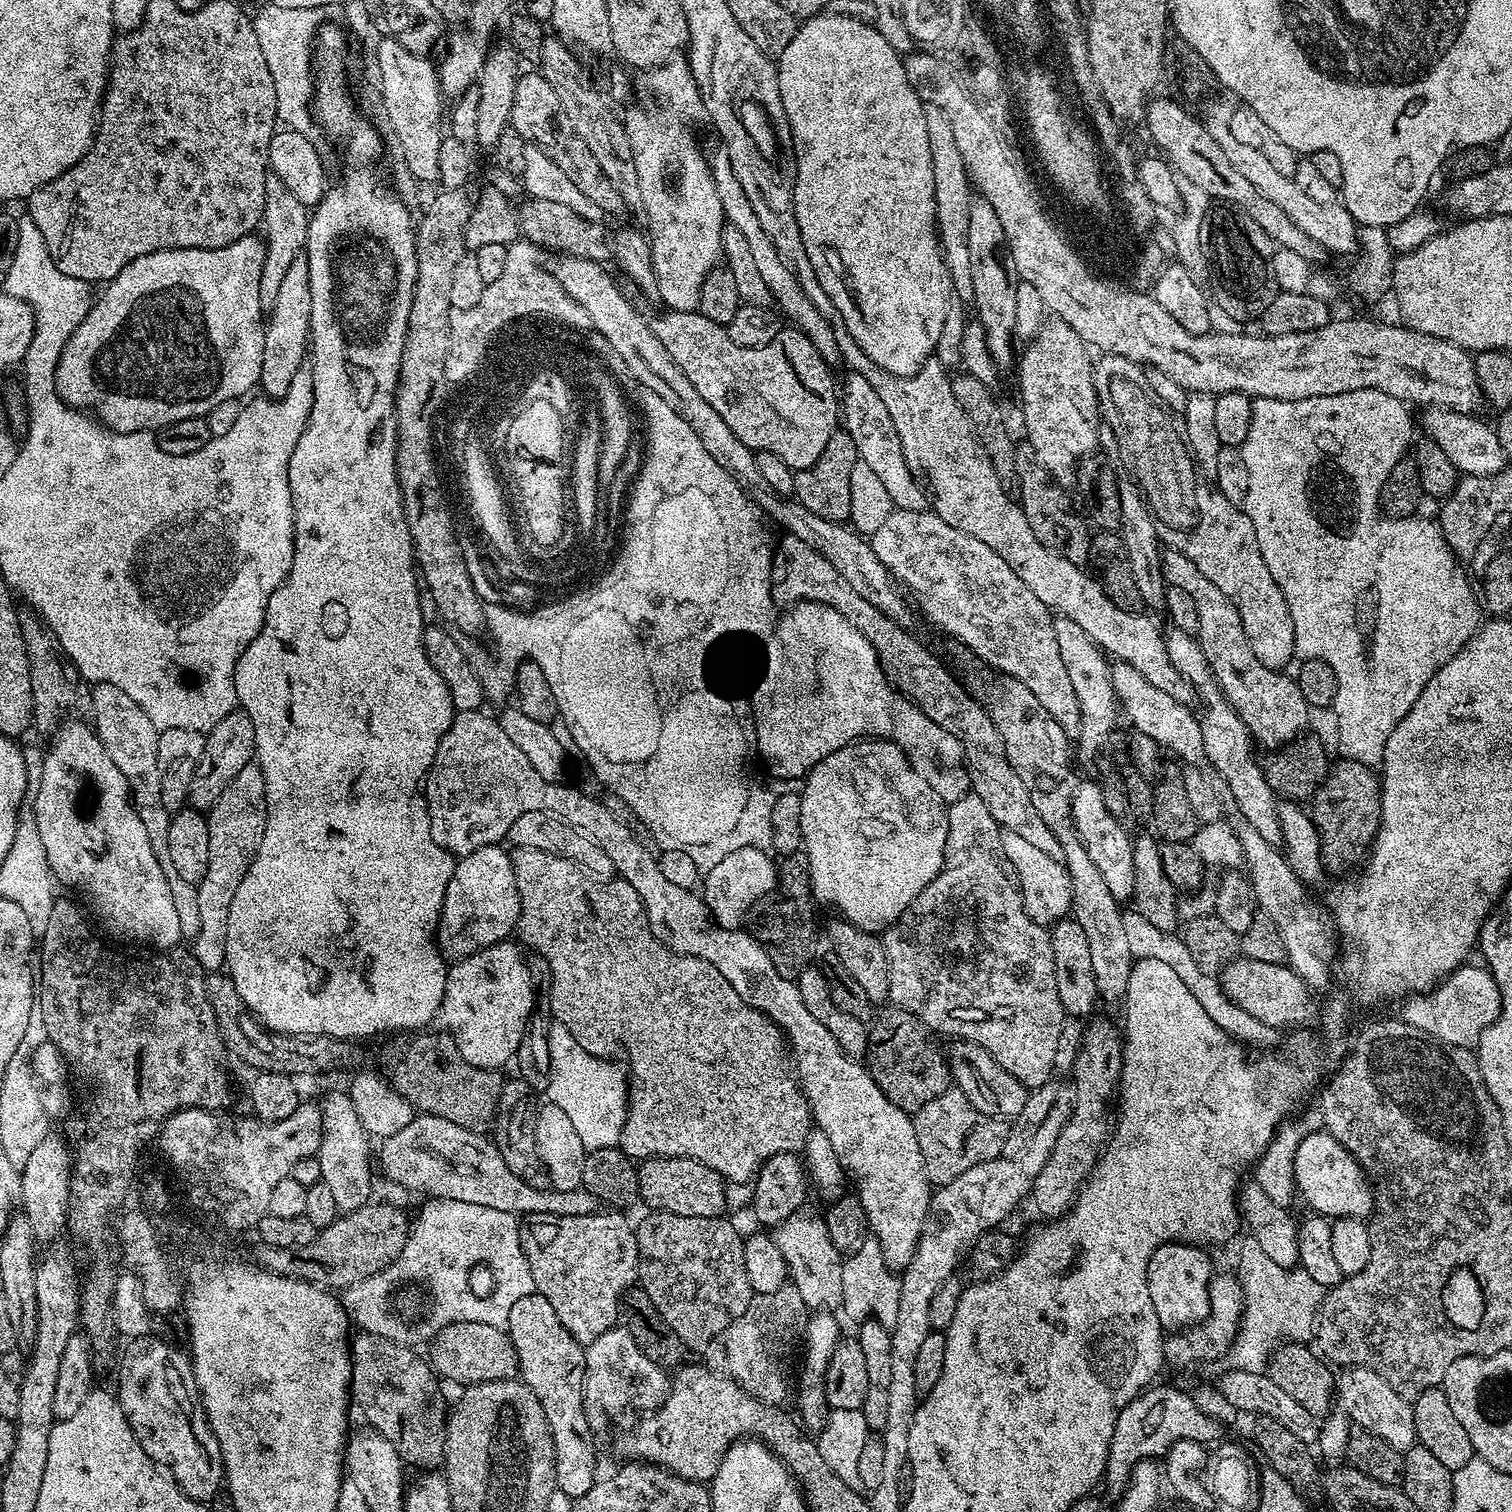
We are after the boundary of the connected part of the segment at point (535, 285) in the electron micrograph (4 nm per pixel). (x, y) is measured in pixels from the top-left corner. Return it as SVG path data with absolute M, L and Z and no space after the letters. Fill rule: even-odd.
M517 238L508 245L506 267L502 275L494 282L484 285L482 298L470 310L449 314L449 348L445 358L445 376L449 385L456 386L463 380L475 377L481 371L485 343L492 336L493 329L511 320L513 316L525 313L550 314L559 320L569 321L573 330L589 323L586 310L570 298L566 290L554 278L554 274L544 265L540 265L541 249L526 239Z

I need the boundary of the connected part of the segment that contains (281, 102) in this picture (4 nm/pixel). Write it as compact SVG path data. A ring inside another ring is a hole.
M265 3L260 13L255 13L252 25L258 34L258 42L262 45L262 55L266 58L266 66L270 66L270 75L274 77L278 112L281 117L296 116L300 112L300 103L304 95L309 95L310 88L304 84L292 84L292 80L304 80L308 76L308 63L312 56L308 51L312 48L312 28L319 29L322 22L321 9L299 8L298 6L274 6Z

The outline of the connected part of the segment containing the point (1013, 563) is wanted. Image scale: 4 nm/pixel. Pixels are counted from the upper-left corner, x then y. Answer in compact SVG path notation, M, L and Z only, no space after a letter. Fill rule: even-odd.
M840 330L837 331L836 336L843 363L848 363L847 367L851 371L862 374L862 378L866 378L866 382L874 386L878 398L882 398L886 406L886 414L890 414L894 422L894 430L898 430L906 466L926 489L931 507L936 515L942 518L942 522L962 530L962 534L970 534L970 538L978 538L978 542L986 542L986 546L993 548L998 558L1002 558L1002 562L1006 562L1006 566L1010 566L1010 570L1014 570L1014 574L1018 574L1018 578L1026 582L1030 594L1034 594L1034 598L1038 598L1038 602L1042 602L1045 609L1057 608L1055 611L1059 615L1078 622L1078 626L1082 626L1082 630L1086 630L1086 634L1090 634L1093 642L1105 653L1113 652L1117 661L1134 666L1134 670L1138 670L1147 680L1154 682L1154 686L1173 694L1179 693L1179 688L1185 687L1186 681L1170 662L1164 645L1164 636L1156 629L1155 622L1147 620L1147 615L1127 612L1114 606L1114 602L1110 602L1110 598L1102 590L1100 581L1095 575L1089 574L1081 565L1070 562L1065 556L1060 556L1054 550L1042 546L1042 542L1034 538L1034 530L1030 530L1023 508L1013 497L1011 500L1004 493L1005 481L1001 480L986 450L978 442L970 418L966 418L966 410L960 405L958 398L954 398L952 376L944 373L943 366L936 361L936 358L928 359L917 370L915 376L895 376L882 370L874 362L870 362L868 355L861 350L858 342L854 342L854 338L850 338L848 332Z

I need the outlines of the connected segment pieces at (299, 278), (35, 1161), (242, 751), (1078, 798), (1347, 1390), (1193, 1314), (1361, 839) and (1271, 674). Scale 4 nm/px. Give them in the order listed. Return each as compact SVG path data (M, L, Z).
M299 253L291 263L278 291L276 302L268 312L263 336L262 374L259 387L269 399L283 399L286 390L293 382L294 374L303 369L310 342L310 288L309 288L309 262L305 253Z
M50 1134L38 1144L34 1154L22 1166L20 1195L22 1208L28 1217L35 1239L43 1242L55 1232L65 1231L68 1210L68 1179L72 1170L73 1153L69 1145L60 1141L56 1134Z
M234 710L205 735L204 748L200 751L200 757L194 761L187 803L194 808L210 810L214 802L218 802L222 790L226 790L228 783L236 777L238 770L253 763L255 755L254 722L247 712Z
M1075 785L1072 794L1072 823L1076 825L1076 833L1080 835L1080 840L1086 846L1094 866L1098 866L1098 872L1102 874L1102 878L1106 878L1110 894L1114 894L1117 902L1124 902L1133 895L1136 886L1133 837L1128 836L1129 829L1121 824L1118 818L1114 818L1114 814L1110 814L1105 793L1097 788L1092 788L1088 792L1086 785Z
M1349 1367L1341 1371L1335 1381L1334 1388L1338 1393L1339 1411L1346 1415L1355 1427L1365 1428L1370 1434L1382 1438L1386 1446L1394 1446L1394 1450L1408 1452L1417 1444L1414 1430L1414 1414L1409 1397L1398 1394L1382 1374L1374 1374L1369 1368Z
M1183 1242L1160 1244L1148 1263L1150 1302L1158 1314L1160 1326L1165 1330L1185 1330L1208 1317L1210 1298L1208 1285L1212 1283L1214 1269L1203 1247Z
M1343 758L1337 759L1331 765L1326 777L1324 777L1323 783L1317 789L1316 795L1311 797L1310 803L1312 803L1311 808L1311 818L1316 823L1316 830L1320 834L1320 855L1322 857L1322 864L1325 869L1333 868L1334 871L1340 872L1343 868L1348 868L1351 864L1359 865L1361 861L1365 859L1366 849L1371 845L1372 841L1376 839L1376 832L1380 828L1380 781L1378 779L1377 773L1372 773L1372 771L1365 763L1359 760L1345 760Z
M1165 547L1160 553L1160 573L1164 576L1165 585L1179 586L1186 590L1190 598L1194 598L1194 607L1198 610L1198 630L1195 639L1200 648L1204 651L1204 657L1208 667L1212 670L1212 675L1216 678L1221 692L1224 693L1225 700L1231 704L1232 708L1242 718L1242 722L1248 727L1248 734L1257 745L1265 744L1268 750L1275 750L1299 737L1305 731L1304 727L1308 724L1308 712L1310 705L1302 694L1302 690L1296 685L1295 679L1291 675L1283 676L1283 671L1266 666L1258 662L1258 654L1250 650L1250 642L1246 638L1246 630L1242 630L1242 618L1238 618L1238 610L1198 566L1179 547Z

